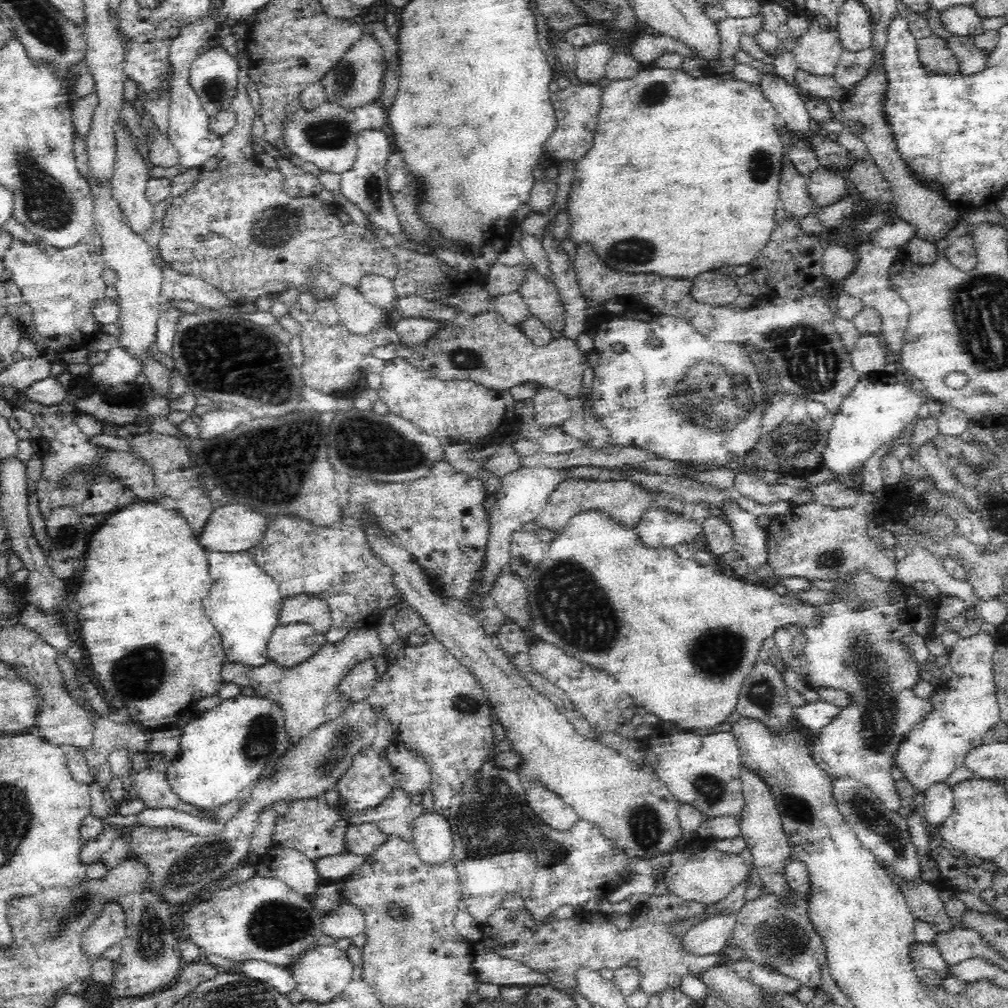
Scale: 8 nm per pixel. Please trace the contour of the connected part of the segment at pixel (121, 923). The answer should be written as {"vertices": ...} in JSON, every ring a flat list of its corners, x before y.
{"vertices":[[125,896,103,902,99,915,85,929,82,947,91,960,99,957,110,946,121,944,126,938,126,911,120,897]]}

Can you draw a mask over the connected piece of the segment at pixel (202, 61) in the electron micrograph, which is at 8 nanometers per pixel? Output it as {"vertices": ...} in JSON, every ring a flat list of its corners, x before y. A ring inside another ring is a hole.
{"vertices":[[223,47,208,50,206,54,202,54,200,58,192,61,190,70,188,70,188,87,200,100,206,115,214,117,216,114,229,109,234,103,237,95,239,70,240,66,237,64,237,59,228,55]]}

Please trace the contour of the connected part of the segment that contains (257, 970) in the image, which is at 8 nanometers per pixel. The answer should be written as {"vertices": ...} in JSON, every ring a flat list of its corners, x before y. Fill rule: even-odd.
{"vertices":[[260,960,244,961,242,968,236,970,244,972,246,976,268,983,274,990,282,994,290,994,297,990,296,979,294,979,290,968,274,966]]}

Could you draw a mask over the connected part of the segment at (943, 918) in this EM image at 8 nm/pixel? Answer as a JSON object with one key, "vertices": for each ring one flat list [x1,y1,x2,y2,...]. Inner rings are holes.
{"vertices":[[926,881,920,882,920,884,915,884,915,882,912,882,912,884,903,884,903,882,898,883,900,883,902,889,904,889,904,895,906,895,906,900,914,916,932,924,934,929,939,933,948,933,953,929,953,925,950,923,950,915,946,912,944,900,940,899,939,887,927,883]]}

